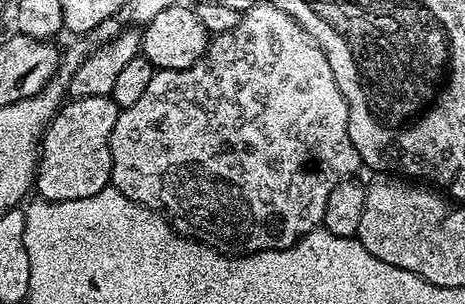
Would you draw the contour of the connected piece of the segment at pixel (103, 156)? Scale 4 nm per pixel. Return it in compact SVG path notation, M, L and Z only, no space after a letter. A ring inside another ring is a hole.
M98 96L80 100L68 99L56 112L43 134L39 166L35 169L33 188L42 199L69 202L77 198L89 198L111 184L111 135L113 126L117 126L120 111L121 109L115 105L115 101L110 96Z

